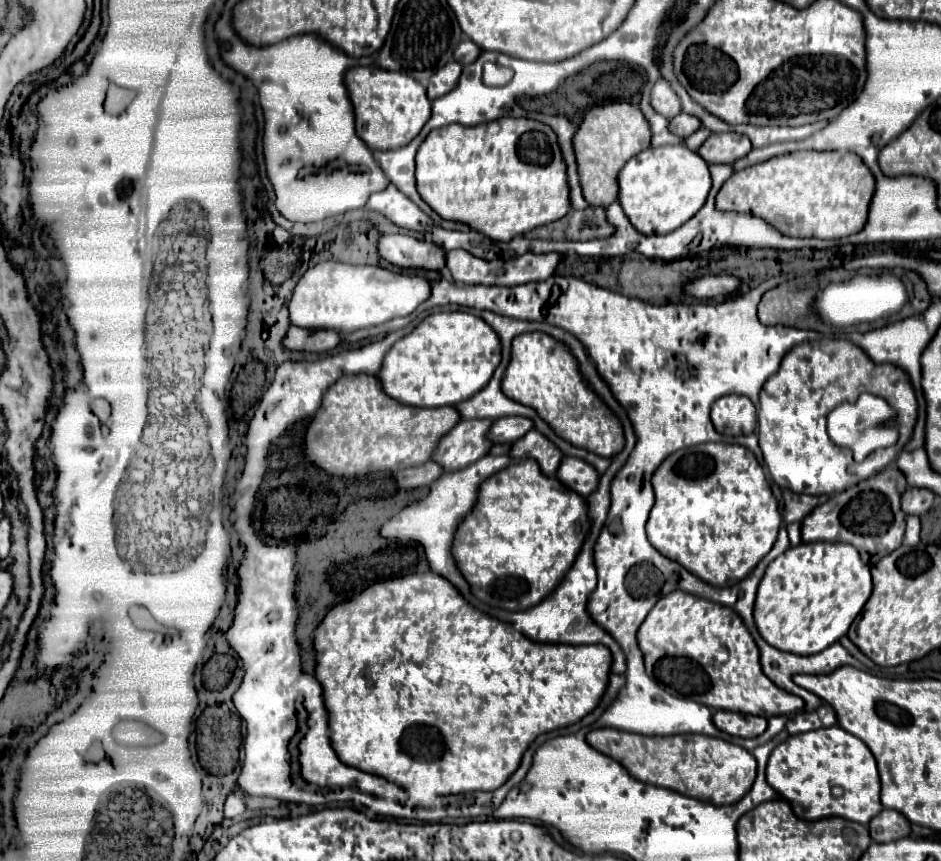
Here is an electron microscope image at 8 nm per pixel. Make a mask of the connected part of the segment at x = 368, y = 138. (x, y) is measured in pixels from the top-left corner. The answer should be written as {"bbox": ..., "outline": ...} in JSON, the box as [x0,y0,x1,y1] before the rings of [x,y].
{"bbox":[344,67,432,151],"outline":[[[352,67],[344,81],[356,113],[356,133],[374,151],[408,145],[432,115],[426,87],[422,87],[414,77],[406,77],[404,73],[382,67]]]}

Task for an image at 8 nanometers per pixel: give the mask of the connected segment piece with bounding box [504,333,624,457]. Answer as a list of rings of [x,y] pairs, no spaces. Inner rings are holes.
[[[524,333],[512,341],[512,359],[504,375],[504,393],[522,405],[532,405],[556,435],[596,455],[614,457],[624,449],[622,421],[584,381],[570,347],[548,333]]]

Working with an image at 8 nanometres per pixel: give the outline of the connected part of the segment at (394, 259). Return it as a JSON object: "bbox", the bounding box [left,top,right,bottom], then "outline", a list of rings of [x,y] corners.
{"bbox":[380,235,446,269],"outline":[[[384,235],[380,239],[380,255],[398,267],[444,269],[446,251],[432,241],[422,241],[412,235]]]}

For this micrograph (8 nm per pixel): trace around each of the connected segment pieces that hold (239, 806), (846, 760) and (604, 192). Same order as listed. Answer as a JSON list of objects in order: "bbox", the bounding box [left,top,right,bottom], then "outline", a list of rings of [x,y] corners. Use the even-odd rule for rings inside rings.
[{"bbox":[224,789,246,817],"outline":[[[236,789],[228,795],[226,799],[226,805],[224,805],[224,815],[226,817],[236,817],[236,815],[242,815],[246,811],[246,805],[244,805],[244,797],[246,793],[242,789]]]},{"bbox":[766,727,884,825],"outline":[[[840,727],[798,733],[780,743],[766,767],[766,781],[790,801],[800,819],[844,817],[868,825],[884,807],[880,801],[880,777],[872,751],[864,741]]]},{"bbox":[574,101,652,207],"outline":[[[626,101],[608,103],[594,107],[584,115],[582,125],[574,137],[576,161],[580,165],[580,183],[584,185],[584,197],[590,205],[608,207],[618,199],[618,173],[624,163],[628,163],[636,153],[652,145],[650,123],[636,105]]]}]

